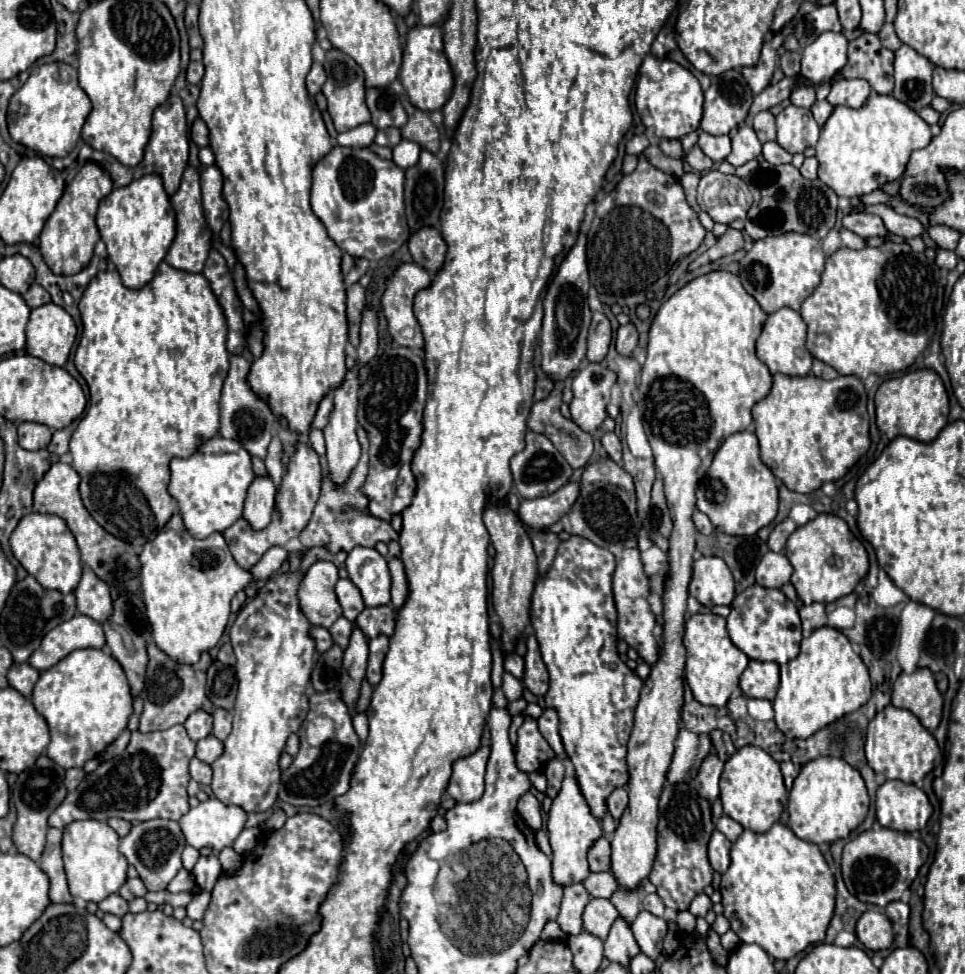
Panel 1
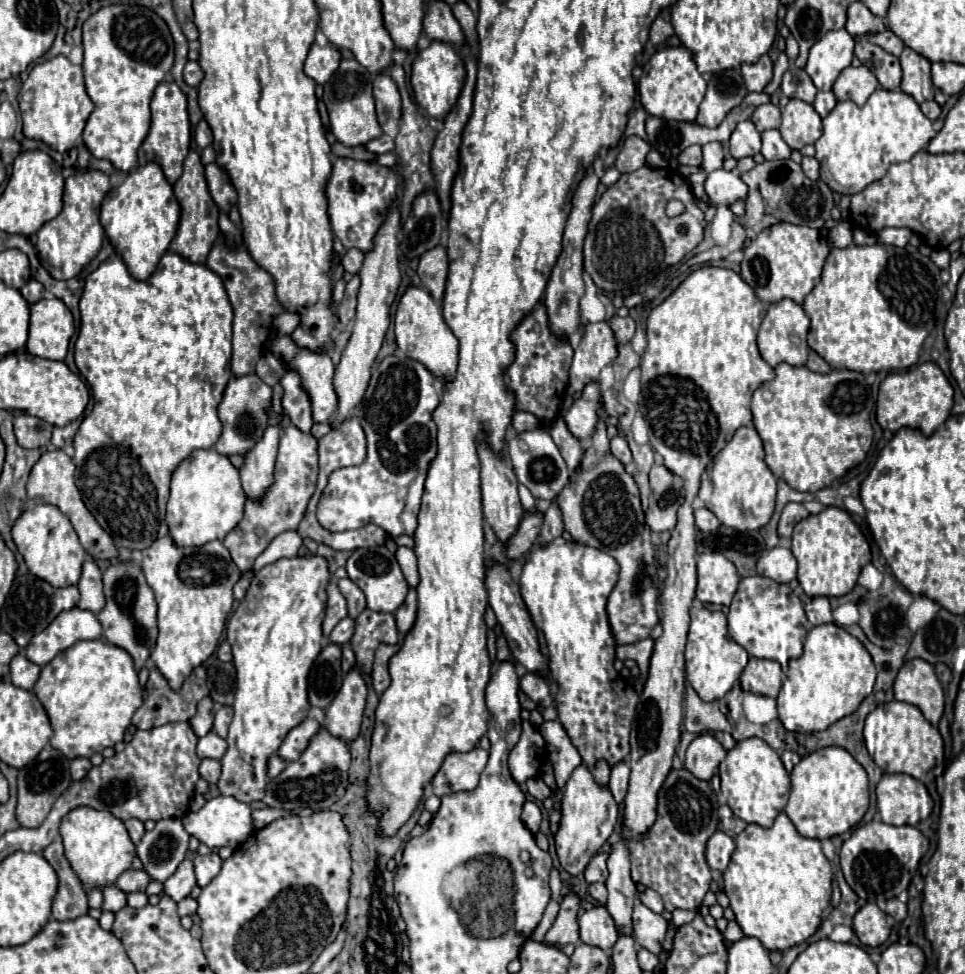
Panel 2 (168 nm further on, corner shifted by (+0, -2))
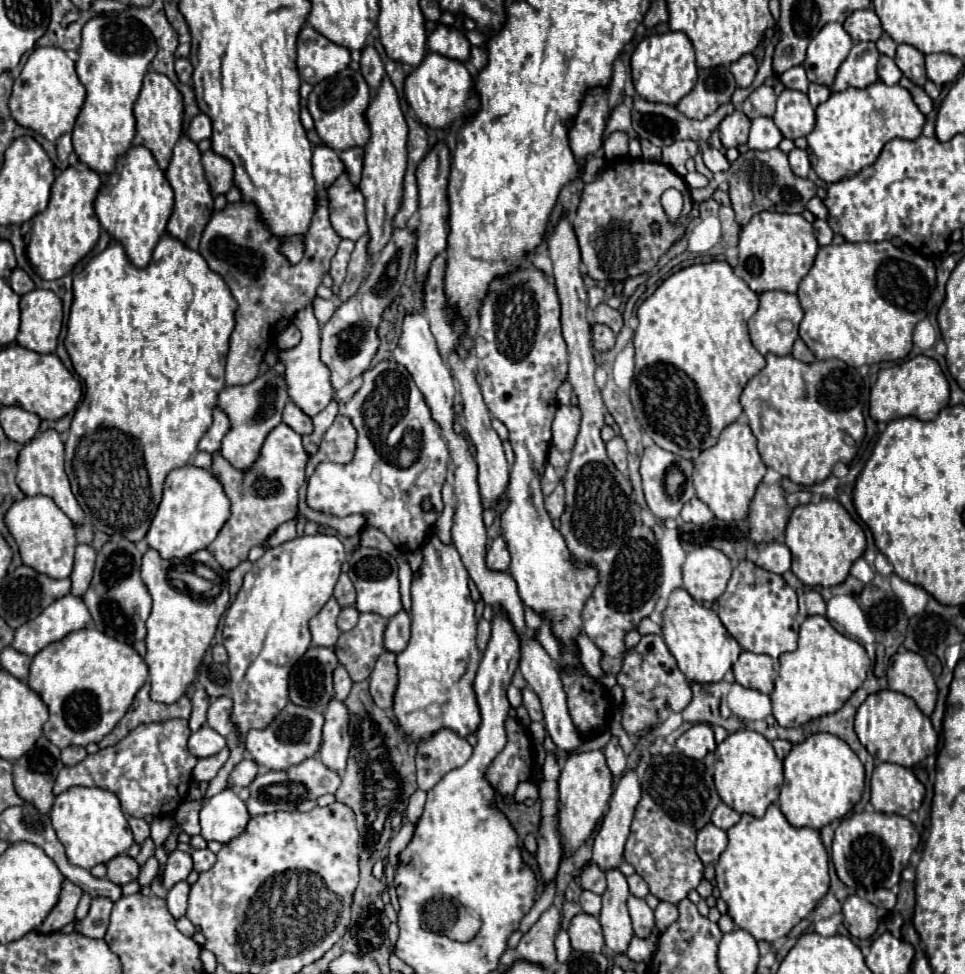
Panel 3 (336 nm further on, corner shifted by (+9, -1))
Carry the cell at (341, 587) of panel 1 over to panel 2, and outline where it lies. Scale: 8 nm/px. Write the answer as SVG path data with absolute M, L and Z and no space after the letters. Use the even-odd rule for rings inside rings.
M350 578L338 580L338 586L340 586L340 592L344 594L344 598L346 598L346 602L348 602L348 616L350 616L350 618L356 618L356 616L366 608L364 592L362 592Z

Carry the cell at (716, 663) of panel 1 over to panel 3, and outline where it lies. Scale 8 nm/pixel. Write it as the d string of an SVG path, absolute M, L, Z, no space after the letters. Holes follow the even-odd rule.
M675 589L669 597L663 613L663 639L675 657L679 671L683 671L687 681L695 683L719 683L741 655L739 643L727 633L717 613L693 601L685 589Z

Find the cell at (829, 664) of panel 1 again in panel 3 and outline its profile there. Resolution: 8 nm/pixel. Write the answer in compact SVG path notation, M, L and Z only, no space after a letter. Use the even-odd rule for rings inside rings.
M807 617L801 623L799 647L779 657L779 675L771 693L773 717L781 727L801 727L803 723L831 715L863 685L869 671L869 657L863 645L841 635L825 617Z

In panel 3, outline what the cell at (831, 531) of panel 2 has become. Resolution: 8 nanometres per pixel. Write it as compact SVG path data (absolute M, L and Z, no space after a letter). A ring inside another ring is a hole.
M835 499L807 503L793 509L787 529L785 545L793 555L791 571L809 587L833 587L847 579L851 565L865 553L865 533Z

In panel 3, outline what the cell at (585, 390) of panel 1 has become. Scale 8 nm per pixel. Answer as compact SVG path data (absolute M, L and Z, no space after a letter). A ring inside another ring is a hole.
M559 405L553 419L553 443L559 451L569 453L579 433L581 411L577 405Z

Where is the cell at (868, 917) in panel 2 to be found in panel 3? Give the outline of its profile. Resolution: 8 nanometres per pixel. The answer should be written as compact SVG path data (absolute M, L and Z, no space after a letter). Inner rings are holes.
M857 895L847 897L843 905L843 925L857 939L869 939L877 931L877 911L875 907Z

